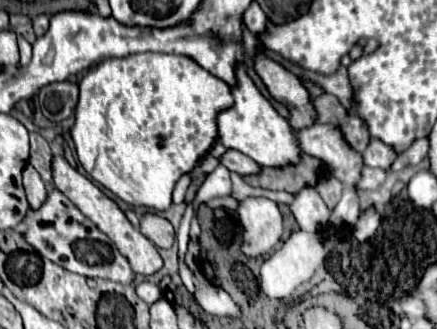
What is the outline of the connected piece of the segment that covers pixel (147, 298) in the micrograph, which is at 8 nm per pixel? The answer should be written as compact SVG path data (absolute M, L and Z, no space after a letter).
M138 282L136 284L136 294L144 300L144 302L148 302L148 304L152 304L152 302L156 302L162 294L160 294L160 290L156 288L156 284L152 284L152 282Z

